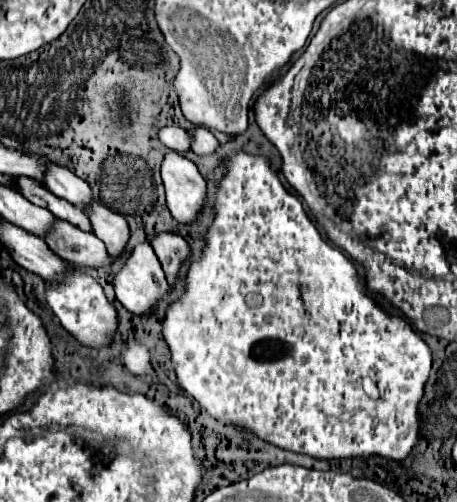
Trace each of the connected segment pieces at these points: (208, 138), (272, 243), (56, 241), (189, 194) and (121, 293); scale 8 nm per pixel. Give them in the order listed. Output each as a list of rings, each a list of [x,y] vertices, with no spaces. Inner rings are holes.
[[[194,128],[188,130],[190,138],[192,138],[192,152],[198,156],[208,156],[214,154],[218,148],[218,140],[214,138],[214,134],[208,128]]]
[[[238,152],[228,160],[228,172],[220,180],[216,194],[216,222],[206,234],[206,250],[200,262],[190,266],[186,292],[184,296],[172,304],[164,318],[164,340],[170,346],[172,360],[176,364],[176,376],[180,386],[196,396],[200,406],[212,414],[220,422],[232,422],[238,428],[252,430],[258,438],[280,446],[284,450],[308,454],[312,458],[362,458],[362,456],[386,456],[392,460],[404,460],[416,446],[418,430],[418,402],[424,394],[424,384],[430,374],[432,354],[426,342],[412,330],[408,322],[398,316],[386,314],[368,294],[366,288],[360,288],[360,280],[352,262],[328,244],[310,218],[304,214],[300,200],[286,192],[276,172],[272,172],[268,158],[252,156],[246,152]]]
[[[56,220],[52,232],[46,236],[46,244],[78,268],[102,268],[112,264],[112,256],[100,238],[78,230],[66,220]]]
[[[168,152],[162,162],[162,180],[174,220],[180,224],[196,222],[206,200],[206,180],[196,164],[182,154]]]
[[[142,242],[134,248],[130,258],[126,260],[126,266],[114,278],[114,290],[116,290],[116,298],[122,302],[122,306],[128,312],[132,312],[136,316],[152,316],[154,314],[156,304],[168,294],[170,286],[166,282],[164,270],[162,270],[162,266],[160,266],[150,244]]]

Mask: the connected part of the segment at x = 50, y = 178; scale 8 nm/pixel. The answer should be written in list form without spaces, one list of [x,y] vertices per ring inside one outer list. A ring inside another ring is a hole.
[[[40,158],[44,164],[48,164],[46,170],[46,178],[44,184],[48,186],[48,190],[64,200],[68,200],[70,204],[88,210],[94,196],[92,196],[92,188],[86,180],[78,178],[76,174],[72,174],[68,168],[58,166],[58,164],[50,164],[46,158]]]

